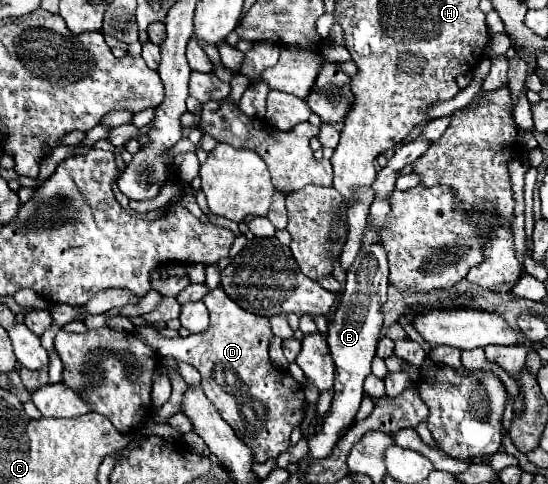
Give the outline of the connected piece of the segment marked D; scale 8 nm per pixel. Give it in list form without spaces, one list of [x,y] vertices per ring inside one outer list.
[[[211,290],[203,304],[209,310],[211,324],[205,334],[191,334],[187,338],[161,338],[157,328],[143,326],[135,334],[161,356],[173,356],[195,366],[201,374],[201,388],[215,404],[221,418],[235,430],[235,434],[253,446],[257,462],[277,458],[291,442],[291,430],[303,420],[305,398],[301,386],[289,378],[285,370],[273,366],[269,358],[269,342],[273,338],[271,322],[265,316],[255,316],[241,310],[223,290]]]

